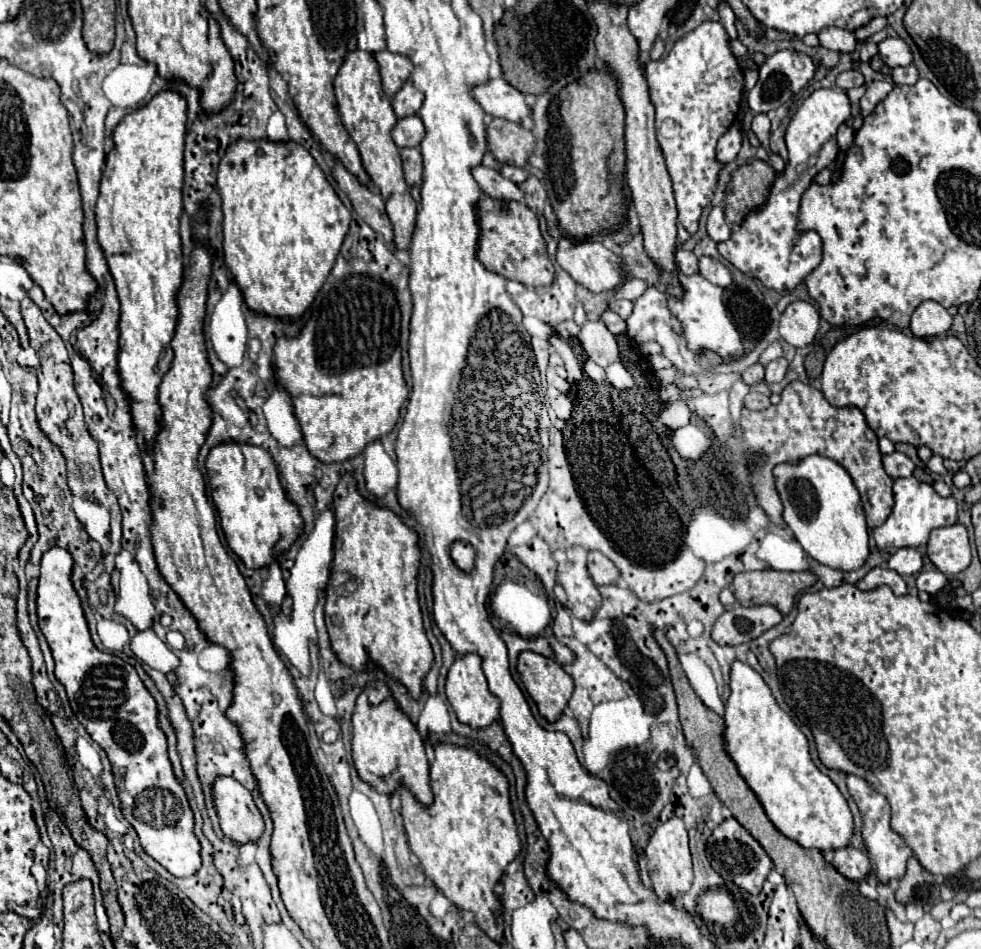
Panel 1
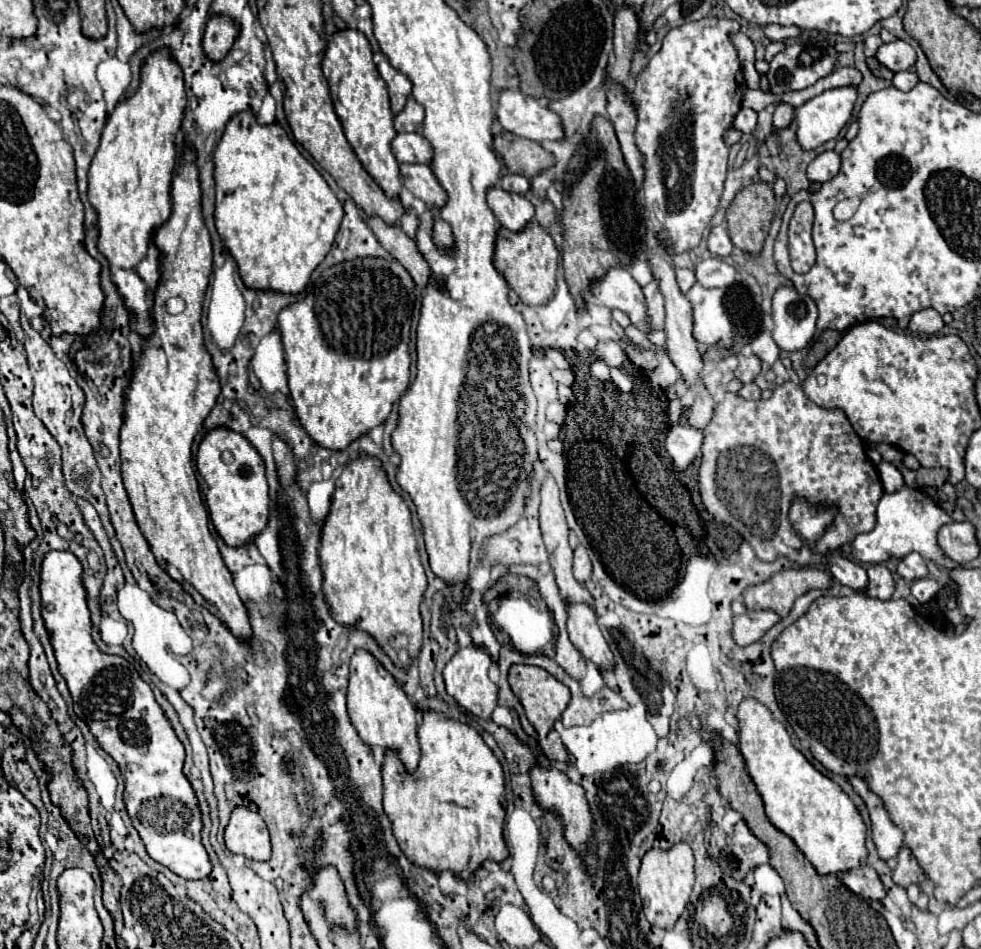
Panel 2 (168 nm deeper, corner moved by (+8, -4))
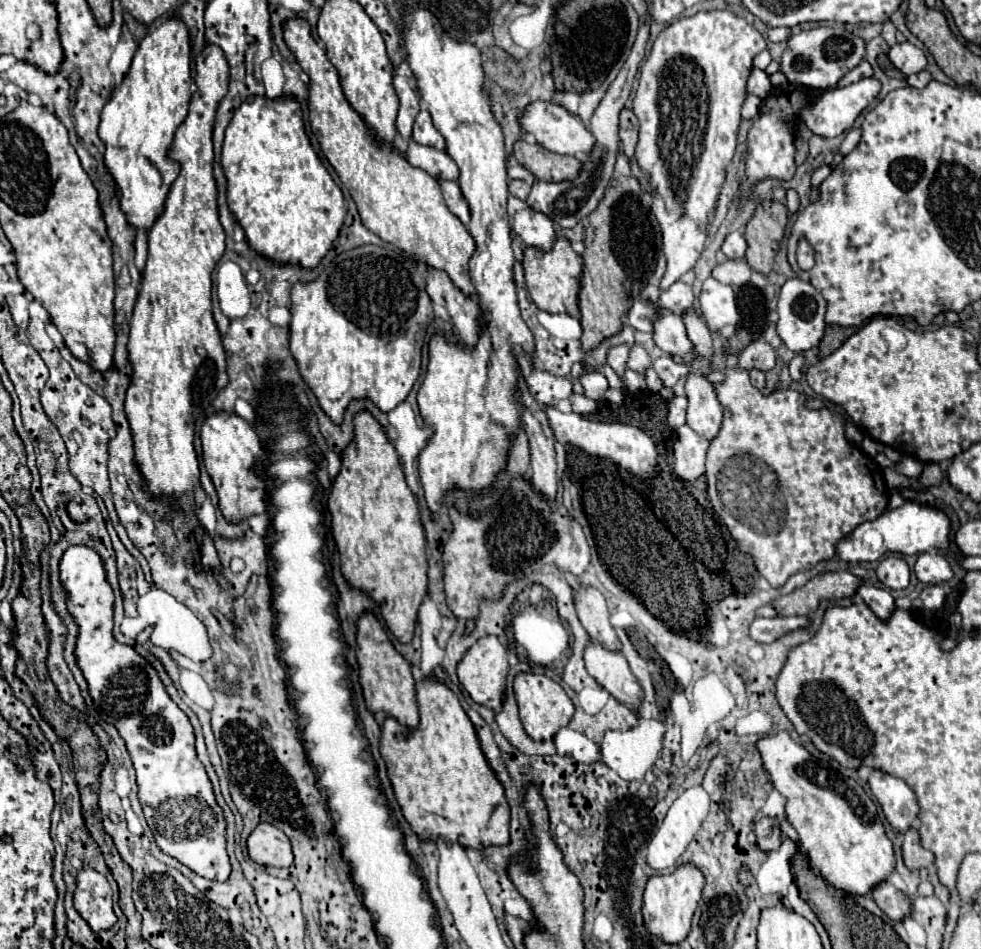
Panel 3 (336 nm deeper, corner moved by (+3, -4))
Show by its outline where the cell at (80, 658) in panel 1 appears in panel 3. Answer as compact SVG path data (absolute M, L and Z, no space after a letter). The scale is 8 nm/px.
M69 546L59 562L59 574L61 574L61 584L67 592L67 610L79 626L79 634L75 642L77 666L81 668L87 680L89 696L99 716L105 722L113 724L119 736L125 740L127 752L137 772L137 786L139 786L137 798L143 806L143 814L155 836L157 848L163 854L169 854L181 864L185 864L187 868L191 868L195 874L209 880L225 882L231 872L229 858L225 852L225 818L223 818L223 810L215 802L215 794L205 774L205 768L197 760L195 736L193 736L189 718L167 696L153 666L147 660L143 660L131 646L119 644L113 638L113 632L111 632L113 630L113 590L109 582L105 580L105 568L97 552L85 546Z

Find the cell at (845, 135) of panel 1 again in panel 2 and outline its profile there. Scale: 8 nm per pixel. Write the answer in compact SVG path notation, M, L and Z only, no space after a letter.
M826 150L820 156L816 156L808 166L808 180L810 182L826 182L832 180L840 170L840 154L834 150Z

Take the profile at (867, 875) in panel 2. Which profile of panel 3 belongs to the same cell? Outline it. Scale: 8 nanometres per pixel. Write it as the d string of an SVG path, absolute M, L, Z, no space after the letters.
M879 882L873 888L873 900L877 906L891 918L891 920L903 920L909 910L909 900L903 892L899 892L891 882Z

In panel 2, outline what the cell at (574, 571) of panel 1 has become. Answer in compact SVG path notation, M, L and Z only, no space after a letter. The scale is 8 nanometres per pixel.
M568 604L568 614L568 634L580 656L592 662L598 670L612 670L616 662L596 624L592 608L586 604Z

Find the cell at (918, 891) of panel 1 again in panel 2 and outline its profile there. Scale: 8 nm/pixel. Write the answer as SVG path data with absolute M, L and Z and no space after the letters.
M902 846L898 852L898 864L892 872L892 880L900 886L910 886L910 884L920 884L924 880L924 870L920 868L918 860L912 856L908 846Z

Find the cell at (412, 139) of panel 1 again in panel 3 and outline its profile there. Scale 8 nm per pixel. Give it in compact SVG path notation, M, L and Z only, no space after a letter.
M411 140L405 150L405 158L411 166L421 168L435 178L457 180L457 164L453 164L453 158L445 150L437 150L433 146L423 146L423 144L417 144Z

